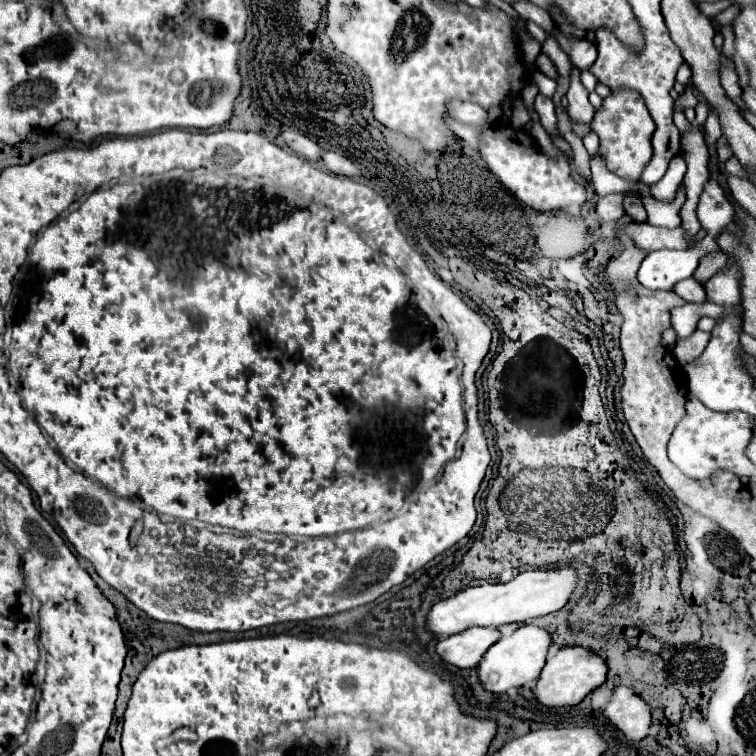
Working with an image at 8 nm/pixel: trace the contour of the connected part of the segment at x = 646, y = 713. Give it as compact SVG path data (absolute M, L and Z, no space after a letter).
M618 686L614 690L610 704L604 708L604 714L630 744L646 738L652 726L650 706L628 686Z

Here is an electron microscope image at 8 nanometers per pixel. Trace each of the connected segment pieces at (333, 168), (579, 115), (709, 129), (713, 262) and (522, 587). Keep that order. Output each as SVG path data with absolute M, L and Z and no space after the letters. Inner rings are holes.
M324 152L322 154L322 162L334 174L340 174L340 176L362 176L360 168L352 160L348 160L346 156L342 156L342 154Z
M576 68L576 70L572 72L570 90L568 90L568 94L566 94L566 98L568 98L568 108L566 108L566 112L570 114L570 118L572 118L574 122L578 122L578 124L590 124L592 118L594 118L594 114L596 114L596 110L594 110L594 106L588 102L588 90L580 84L578 74L580 74L580 70Z
M710 110L706 122L704 122L704 134L706 134L706 144L708 148L722 136L722 128L720 128L720 122L718 122L718 116Z
M720 250L714 252L714 254L708 254L708 256L704 256L704 258L700 260L700 266L696 268L694 278L704 284L710 276L714 276L720 268L724 268L726 262L728 262L728 258L726 258L726 254L720 252Z
M574 568L558 570L526 570L506 584L484 584L466 588L452 598L440 600L428 612L428 630L436 636L450 636L472 626L502 626L510 622L528 622L562 610L576 590L578 574Z

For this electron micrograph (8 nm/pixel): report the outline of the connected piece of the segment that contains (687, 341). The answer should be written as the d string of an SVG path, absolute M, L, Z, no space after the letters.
M696 330L694 334L690 334L688 338L684 338L684 340L680 340L680 342L676 344L674 354L676 354L676 358L678 358L680 362L690 362L692 358L700 356L700 352L706 348L708 340L710 340L710 332L700 332L700 330Z

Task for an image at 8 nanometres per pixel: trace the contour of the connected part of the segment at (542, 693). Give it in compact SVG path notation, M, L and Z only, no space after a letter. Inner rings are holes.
M566 646L546 660L540 680L532 690L536 698L546 706L574 706L580 704L592 690L602 686L606 682L606 674L608 674L608 666L602 656L598 656L590 648Z

